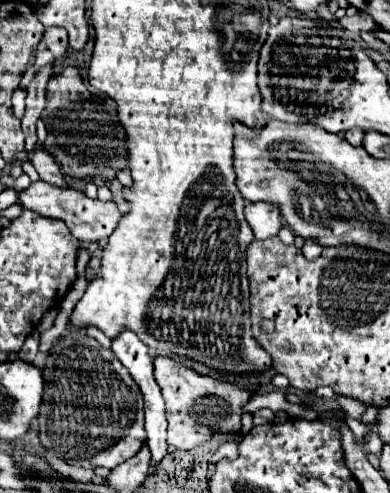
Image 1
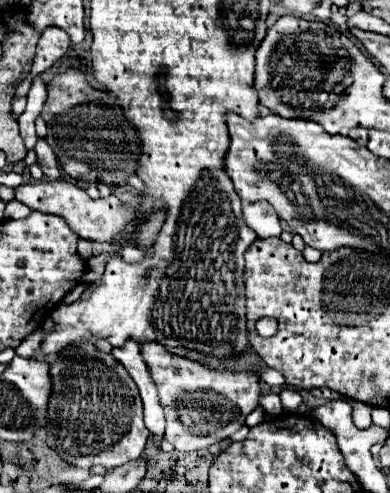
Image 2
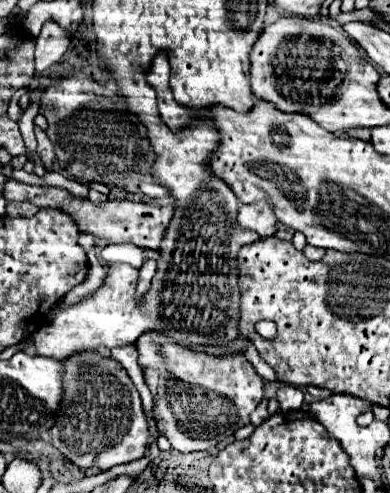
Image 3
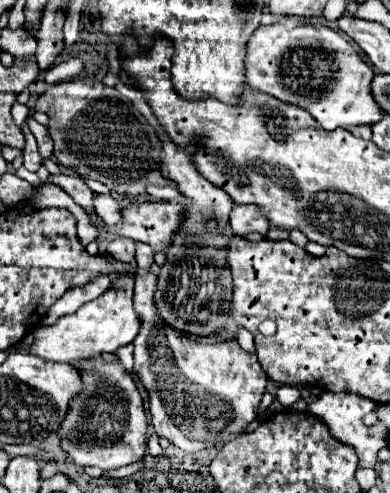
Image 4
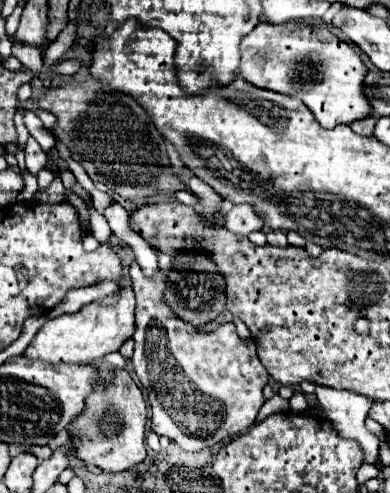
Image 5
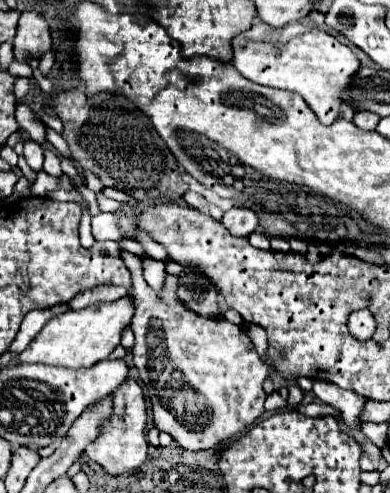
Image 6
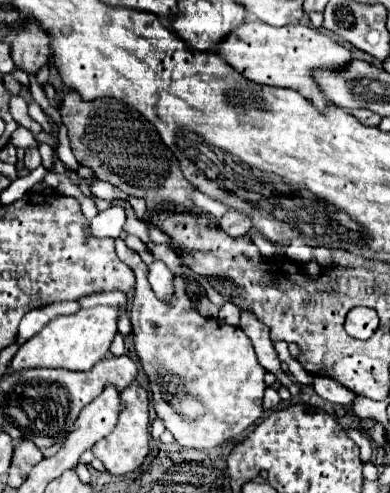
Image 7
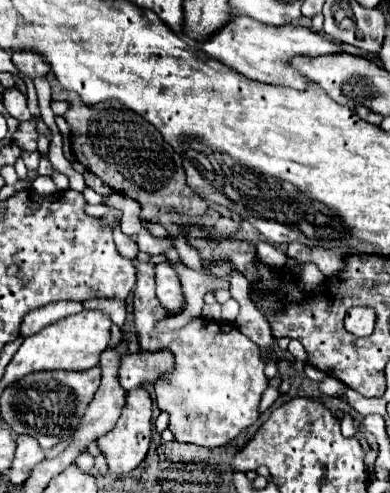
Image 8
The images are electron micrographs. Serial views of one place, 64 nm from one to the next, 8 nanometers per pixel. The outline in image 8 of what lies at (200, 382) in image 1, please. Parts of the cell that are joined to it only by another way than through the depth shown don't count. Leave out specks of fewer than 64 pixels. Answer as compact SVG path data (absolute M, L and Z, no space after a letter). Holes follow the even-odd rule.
M138 264L136 268L138 284L134 290L134 322L140 348L172 348L176 356L176 372L154 386L156 404L160 410L170 412L168 428L178 442L192 442L206 448L224 446L258 420L260 398L268 388L260 348L228 322L220 324L196 318L196 322L178 332L156 332L156 320L166 316L154 294L156 270L154 264Z

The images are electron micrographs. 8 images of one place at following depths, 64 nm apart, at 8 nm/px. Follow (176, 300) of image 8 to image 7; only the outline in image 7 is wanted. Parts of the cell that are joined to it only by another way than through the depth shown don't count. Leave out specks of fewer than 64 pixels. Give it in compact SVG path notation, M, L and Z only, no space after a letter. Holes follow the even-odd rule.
M152 262L148 266L148 280L150 286L154 290L154 294L164 300L170 302L170 298L174 296L174 274L168 270L168 266L164 262Z

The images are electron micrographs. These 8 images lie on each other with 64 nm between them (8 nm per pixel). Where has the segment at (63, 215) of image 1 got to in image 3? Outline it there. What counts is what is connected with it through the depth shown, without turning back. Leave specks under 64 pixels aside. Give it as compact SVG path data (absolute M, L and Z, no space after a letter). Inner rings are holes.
M6 180L2 190L6 202L32 202L38 208L60 208L72 216L72 220L78 224L82 232L108 238L112 242L132 242L140 248L160 248L160 240L166 234L166 228L172 222L174 216L174 204L166 206L152 206L152 204L136 204L130 200L108 200L104 206L94 206L90 200L78 200L72 198L66 190L60 188L48 188L48 186L30 186L18 180Z

